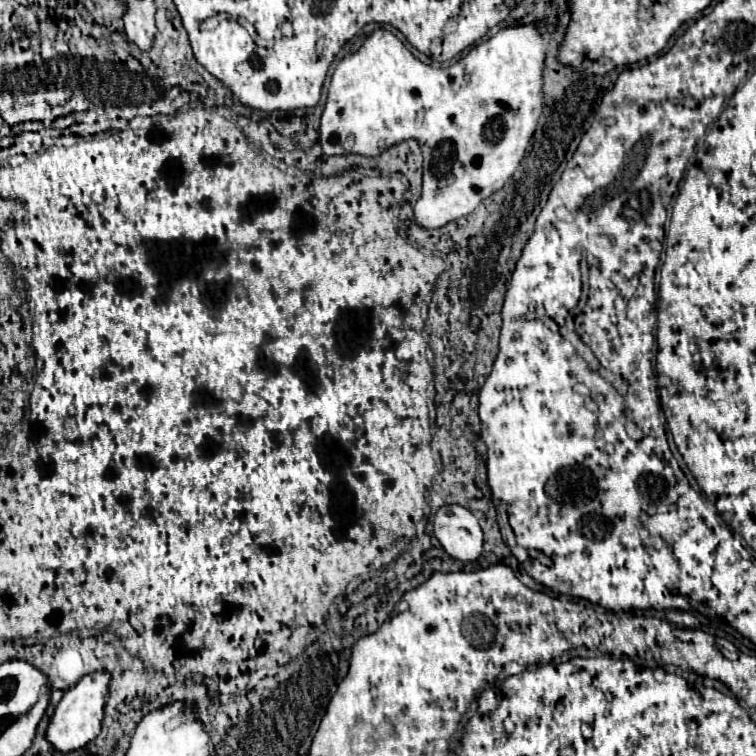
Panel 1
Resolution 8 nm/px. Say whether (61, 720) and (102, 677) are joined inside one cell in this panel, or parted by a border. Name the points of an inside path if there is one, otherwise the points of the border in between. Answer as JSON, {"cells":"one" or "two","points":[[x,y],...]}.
{"cells":"one","points":[[92,690]]}

